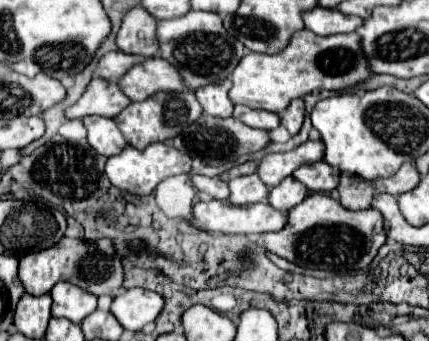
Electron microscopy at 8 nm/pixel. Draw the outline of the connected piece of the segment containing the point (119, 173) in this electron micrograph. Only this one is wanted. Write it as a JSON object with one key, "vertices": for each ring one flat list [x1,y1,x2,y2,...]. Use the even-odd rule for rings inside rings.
{"vertices":[[150,144,144,152,138,152,136,148,126,148,122,154,108,158,106,162,106,174,110,182,124,192,138,194,138,196,148,196,154,192,154,188,170,176,176,174,188,174,192,168,192,158,180,150,176,150,172,144]]}

